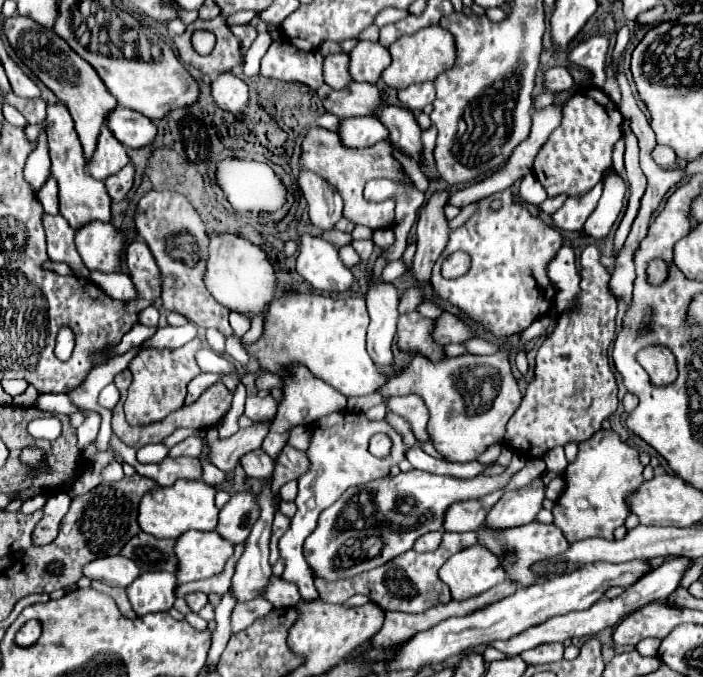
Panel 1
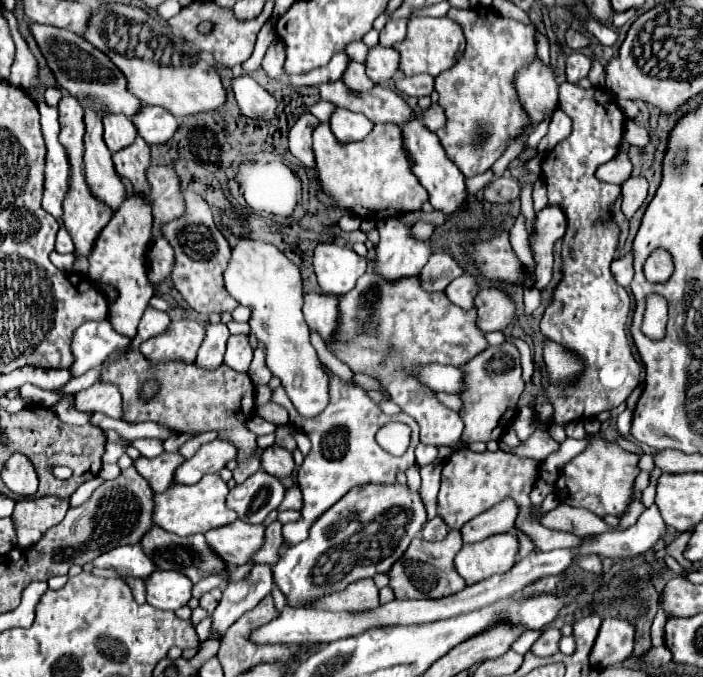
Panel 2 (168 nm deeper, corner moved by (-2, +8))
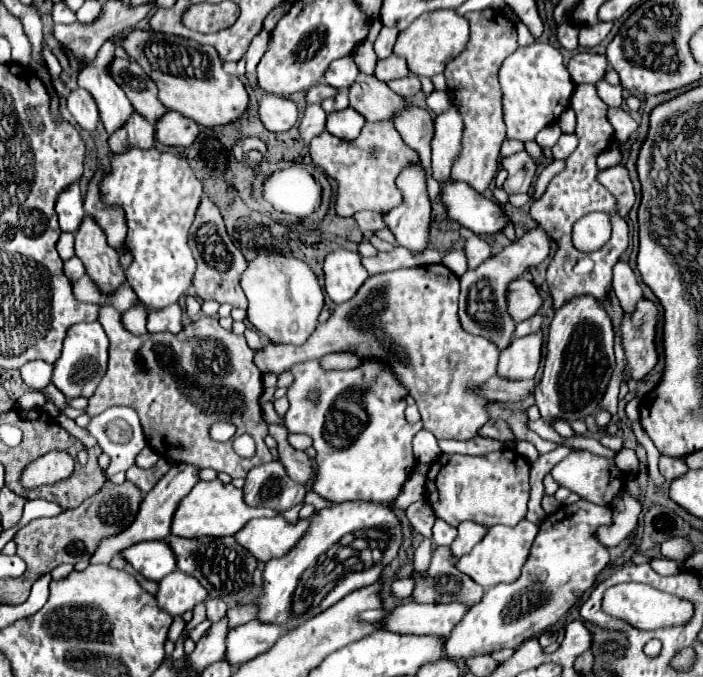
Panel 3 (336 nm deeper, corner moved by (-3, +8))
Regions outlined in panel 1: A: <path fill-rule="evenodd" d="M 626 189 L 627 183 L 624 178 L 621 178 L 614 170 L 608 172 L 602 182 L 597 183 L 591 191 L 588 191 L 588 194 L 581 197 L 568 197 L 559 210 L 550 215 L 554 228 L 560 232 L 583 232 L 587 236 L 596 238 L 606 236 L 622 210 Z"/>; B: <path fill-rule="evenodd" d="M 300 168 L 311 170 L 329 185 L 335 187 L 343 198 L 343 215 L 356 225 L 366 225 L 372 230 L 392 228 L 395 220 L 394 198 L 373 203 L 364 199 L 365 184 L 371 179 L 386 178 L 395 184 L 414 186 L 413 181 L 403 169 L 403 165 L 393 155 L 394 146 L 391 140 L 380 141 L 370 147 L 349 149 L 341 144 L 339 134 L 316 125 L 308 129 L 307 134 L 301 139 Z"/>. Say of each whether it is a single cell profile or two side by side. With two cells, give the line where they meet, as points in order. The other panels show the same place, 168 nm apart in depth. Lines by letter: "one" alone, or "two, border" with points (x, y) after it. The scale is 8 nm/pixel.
A: two, border (601, 183), (596, 206), (584, 221), (583, 231)
B: one

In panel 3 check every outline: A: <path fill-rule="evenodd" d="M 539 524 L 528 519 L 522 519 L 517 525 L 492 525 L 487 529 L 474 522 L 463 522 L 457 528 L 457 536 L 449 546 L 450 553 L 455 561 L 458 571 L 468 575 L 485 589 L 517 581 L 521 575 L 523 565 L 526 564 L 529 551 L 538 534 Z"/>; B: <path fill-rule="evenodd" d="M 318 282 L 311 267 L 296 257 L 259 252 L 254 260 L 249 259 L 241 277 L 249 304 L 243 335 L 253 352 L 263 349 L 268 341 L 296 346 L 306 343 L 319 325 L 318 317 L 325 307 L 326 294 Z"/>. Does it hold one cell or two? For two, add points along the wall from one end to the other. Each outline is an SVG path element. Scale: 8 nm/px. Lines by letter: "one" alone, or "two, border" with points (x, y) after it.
A: two, border (488, 529), (469, 551), (457, 560)
B: two, border (247, 323), (256, 328), (268, 340)

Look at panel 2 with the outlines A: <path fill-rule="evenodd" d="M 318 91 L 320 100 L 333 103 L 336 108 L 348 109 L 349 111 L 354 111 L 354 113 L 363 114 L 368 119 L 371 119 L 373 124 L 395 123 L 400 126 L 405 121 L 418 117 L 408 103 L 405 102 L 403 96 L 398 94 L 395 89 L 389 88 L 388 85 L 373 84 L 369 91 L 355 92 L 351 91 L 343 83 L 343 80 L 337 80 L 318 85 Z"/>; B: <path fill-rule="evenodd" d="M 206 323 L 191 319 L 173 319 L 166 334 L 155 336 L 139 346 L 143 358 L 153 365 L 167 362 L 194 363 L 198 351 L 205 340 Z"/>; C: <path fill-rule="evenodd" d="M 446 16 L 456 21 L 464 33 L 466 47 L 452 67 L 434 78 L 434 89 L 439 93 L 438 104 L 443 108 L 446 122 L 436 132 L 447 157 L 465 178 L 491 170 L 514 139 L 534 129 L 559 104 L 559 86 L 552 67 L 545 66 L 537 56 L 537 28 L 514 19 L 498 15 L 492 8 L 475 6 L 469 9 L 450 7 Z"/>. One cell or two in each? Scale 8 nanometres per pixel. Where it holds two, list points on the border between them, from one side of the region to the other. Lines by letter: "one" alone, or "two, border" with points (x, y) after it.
A: one
B: one
C: two, border (537, 57), (528, 66), (525, 66), (514, 80), (518, 100), (530, 118), (531, 128)

